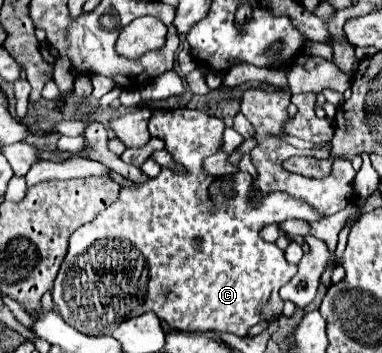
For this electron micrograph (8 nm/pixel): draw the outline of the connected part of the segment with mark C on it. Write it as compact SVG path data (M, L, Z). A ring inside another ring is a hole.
M181 107L153 113L149 121L151 137L165 141L165 151L171 153L175 163L185 167L185 175L163 167L155 179L135 187L123 187L119 197L105 211L69 237L69 249L51 293L57 311L73 325L73 329L85 335L103 335L109 325L117 325L143 311L153 311L159 319L165 319L171 329L185 333L225 331L247 337L253 325L281 317L283 299L279 297L279 289L291 281L297 273L297 265L289 265L285 251L277 251L277 245L263 243L259 231L265 225L280 224L291 218L319 221L321 215L287 193L271 193L269 197L263 197L261 203L253 205L249 201L251 175L241 171L231 175L231 189L235 195L225 195L223 183L229 181L229 175L213 177L203 171L203 159L221 149L223 131L225 125L221 119L197 109ZM141 255L145 257L147 267L147 291L143 285Z

